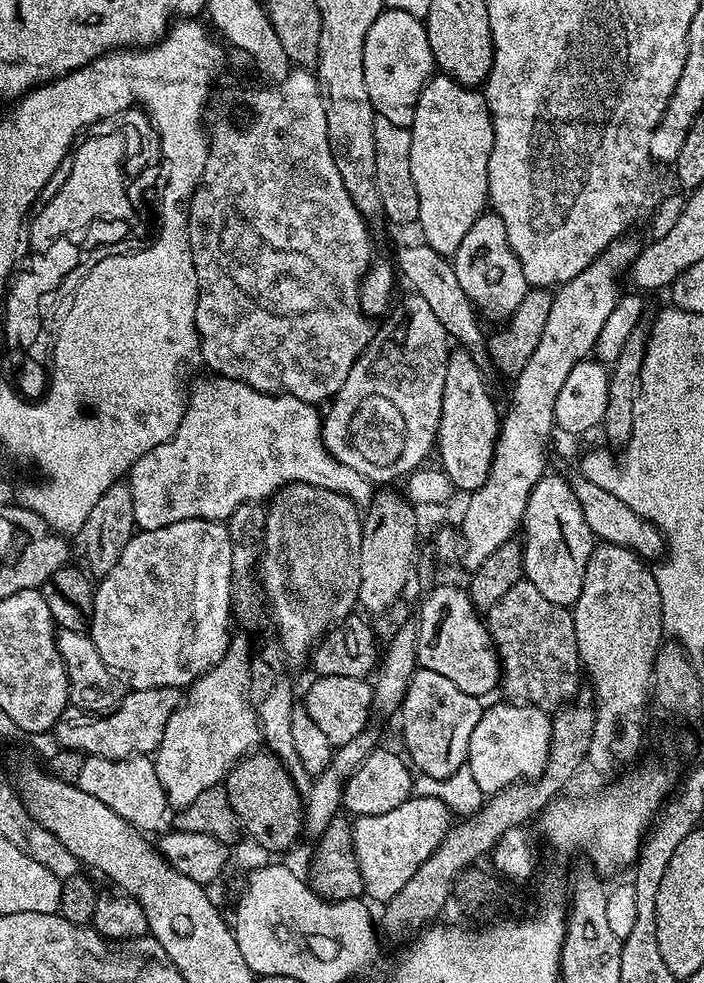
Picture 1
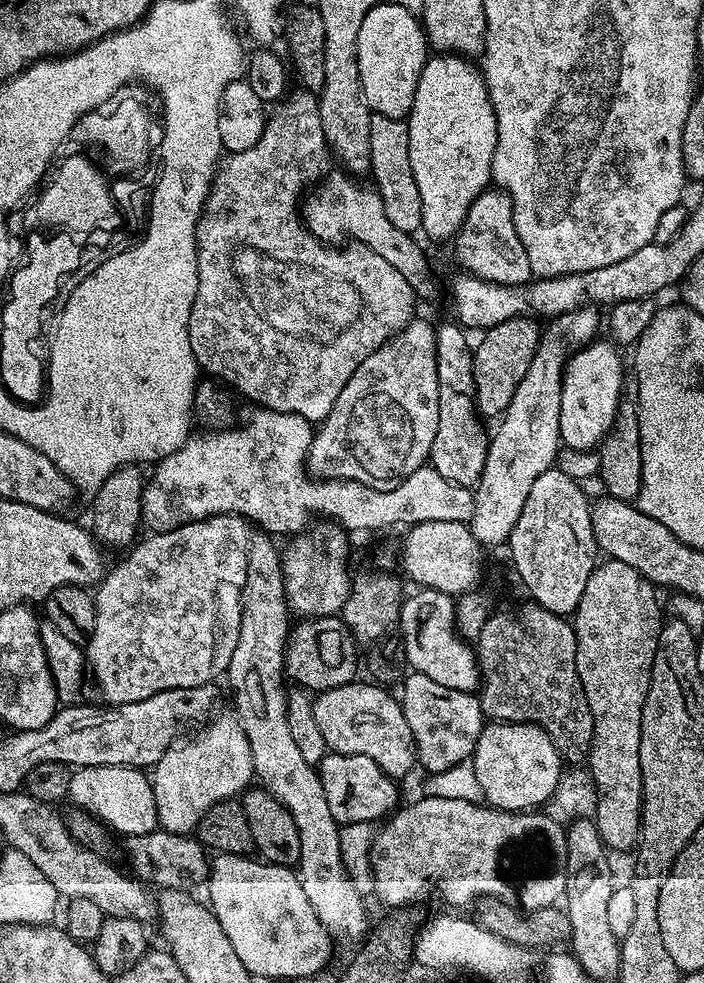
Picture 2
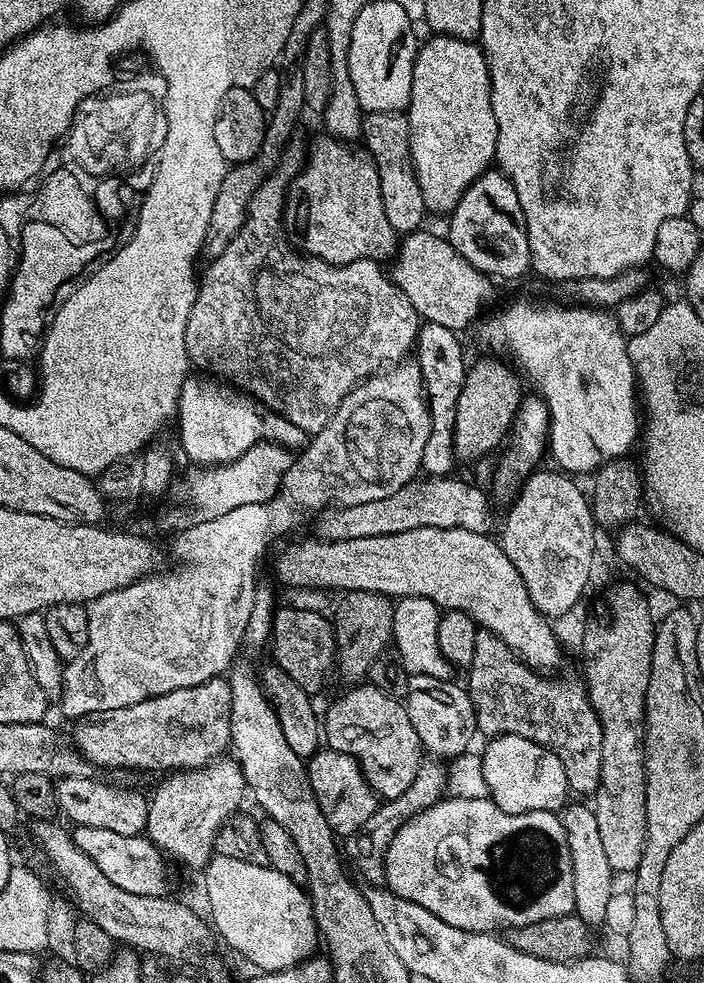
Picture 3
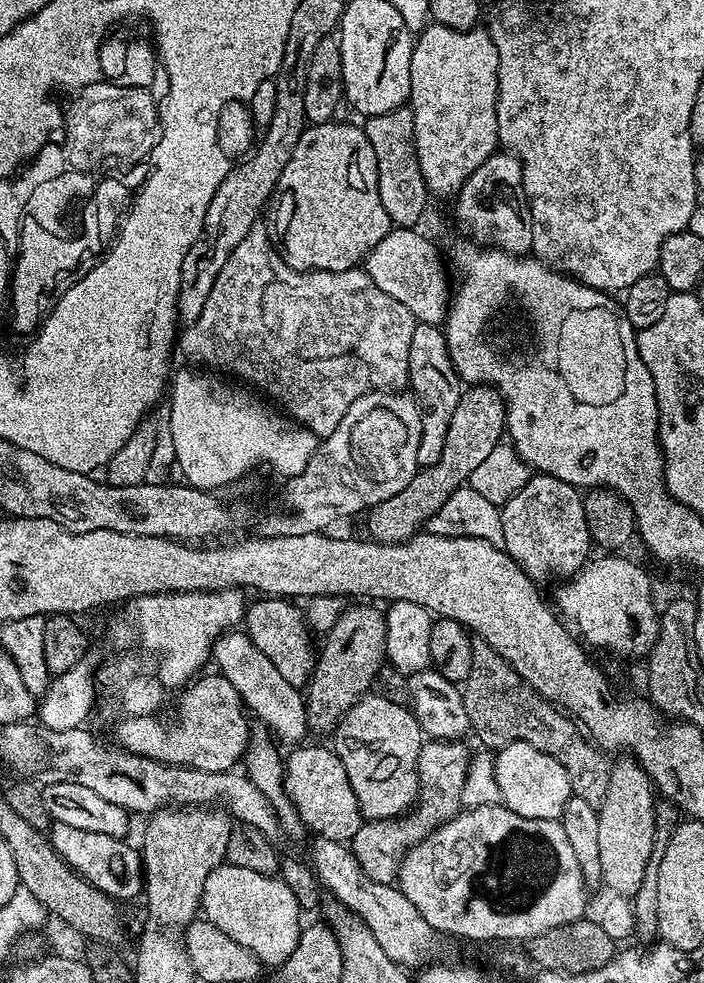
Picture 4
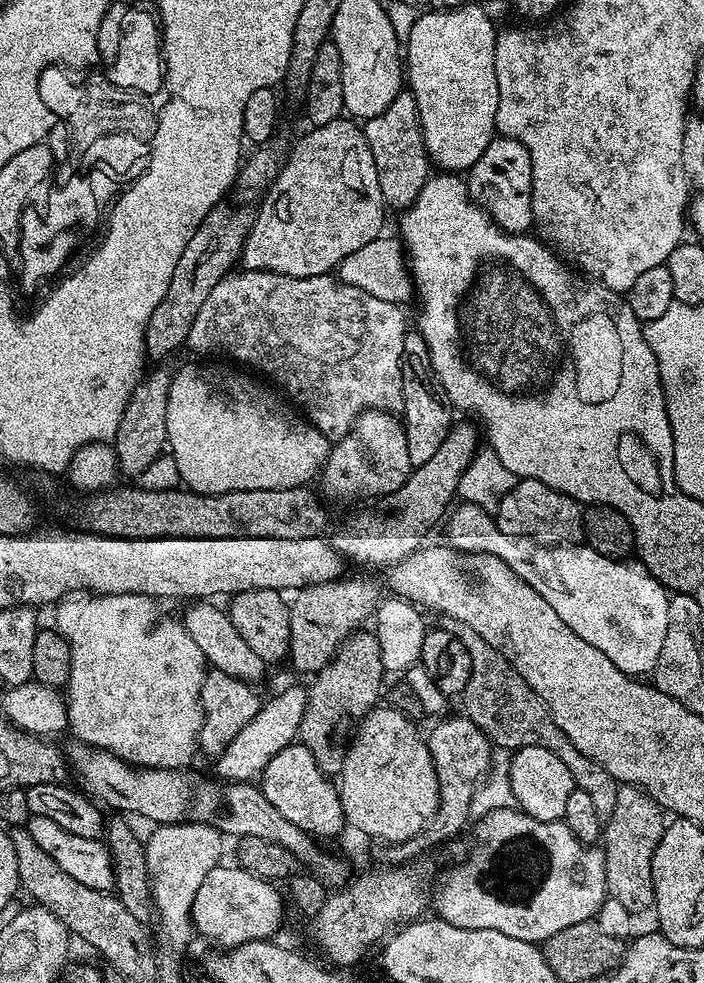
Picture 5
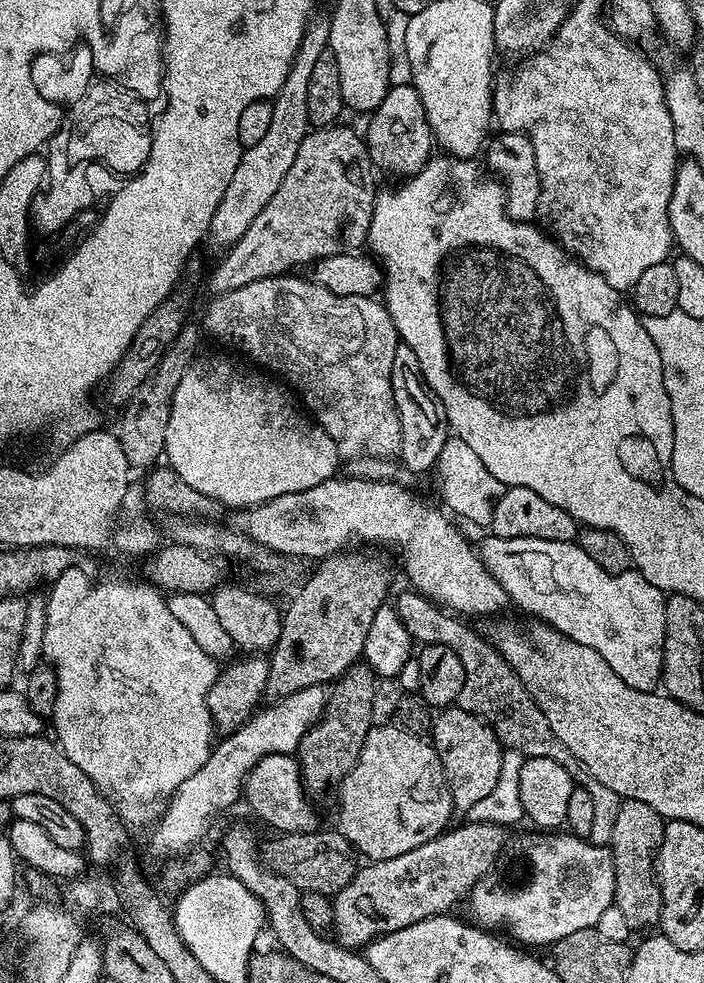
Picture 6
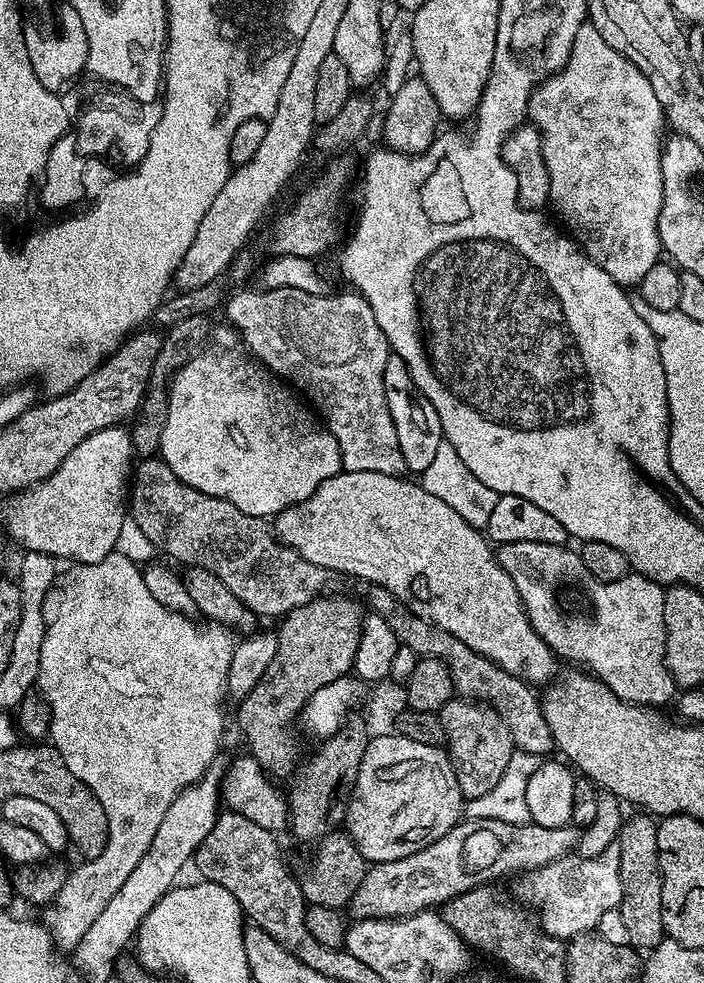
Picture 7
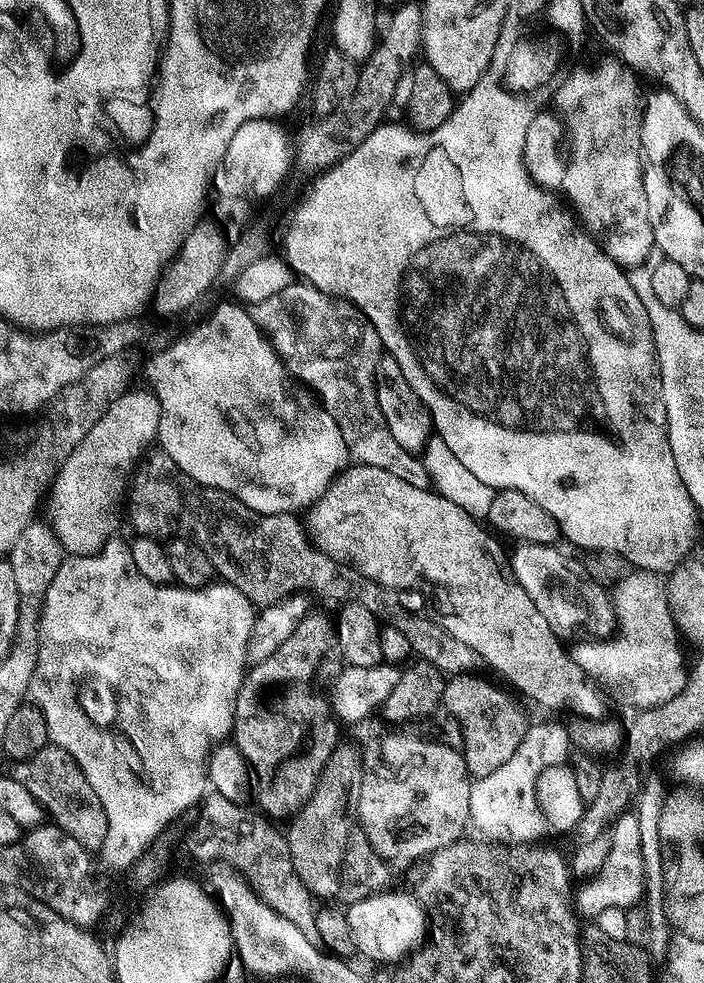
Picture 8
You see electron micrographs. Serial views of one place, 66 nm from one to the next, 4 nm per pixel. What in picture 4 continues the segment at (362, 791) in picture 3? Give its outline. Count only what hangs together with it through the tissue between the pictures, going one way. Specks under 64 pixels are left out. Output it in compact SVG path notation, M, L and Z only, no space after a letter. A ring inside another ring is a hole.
M316 744L304 747L293 747L289 751L292 753L287 753L284 761L284 791L291 796L307 829L317 832L315 835L319 839L350 842L366 817L360 811L354 786L346 776L346 766L342 766L340 757L331 747L319 748Z

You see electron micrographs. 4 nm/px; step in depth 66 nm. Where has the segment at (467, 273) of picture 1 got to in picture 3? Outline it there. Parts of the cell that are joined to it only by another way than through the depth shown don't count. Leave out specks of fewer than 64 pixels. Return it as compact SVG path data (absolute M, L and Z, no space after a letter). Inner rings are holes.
M489 170L462 194L458 206L450 213L446 237L454 250L470 262L471 266L491 278L498 276L524 276L532 268L530 242L518 202L514 182L499 170Z

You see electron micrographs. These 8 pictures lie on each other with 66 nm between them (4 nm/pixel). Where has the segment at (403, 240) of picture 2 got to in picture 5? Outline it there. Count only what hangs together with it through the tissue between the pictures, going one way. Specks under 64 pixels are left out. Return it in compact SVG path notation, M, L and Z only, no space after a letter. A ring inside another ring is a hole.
M341 118L307 130L309 132L286 156L276 181L263 193L260 208L255 209L252 229L240 251L239 263L247 271L273 272L294 278L327 276L335 273L340 263L354 251L378 239L385 229L386 205L378 184L374 154L370 154L363 127L355 119Z

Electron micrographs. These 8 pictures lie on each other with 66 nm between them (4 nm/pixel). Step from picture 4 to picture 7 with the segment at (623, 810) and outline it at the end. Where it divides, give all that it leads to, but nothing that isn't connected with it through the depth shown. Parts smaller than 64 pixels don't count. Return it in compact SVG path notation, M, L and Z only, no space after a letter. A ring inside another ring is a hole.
M629 815L625 819L618 837L622 894L624 895L619 910L632 947L637 950L651 950L657 948L666 939L662 922L662 876L656 833L657 821L651 815L639 815Z

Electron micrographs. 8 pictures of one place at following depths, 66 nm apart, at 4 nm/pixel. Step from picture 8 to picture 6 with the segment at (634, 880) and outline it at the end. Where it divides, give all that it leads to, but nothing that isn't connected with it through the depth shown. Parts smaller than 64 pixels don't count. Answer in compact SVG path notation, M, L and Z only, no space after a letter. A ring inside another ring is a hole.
M536 830L531 831L525 836L516 836L513 840L511 837L506 848L508 853L505 856L503 853L499 861L498 871L504 876L509 876L508 884L496 884L496 872L492 870L479 879L484 886L480 888L480 926L487 926L492 930L496 930L496 927L505 928L509 937L514 936L512 938L524 946L551 946L566 938L566 934L574 934L574 930L595 928L598 918L602 918L607 908L613 907L614 858L611 847L593 844L587 838L571 834L544 835Z

